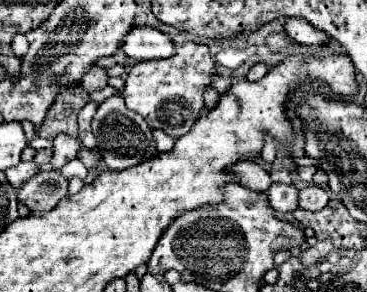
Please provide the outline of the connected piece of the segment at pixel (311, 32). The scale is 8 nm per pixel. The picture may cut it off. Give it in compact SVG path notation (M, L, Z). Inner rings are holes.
M290 17L285 22L285 32L299 44L305 44L305 46L325 46L329 44L329 34L321 32L321 30L315 30L311 24L304 18Z

